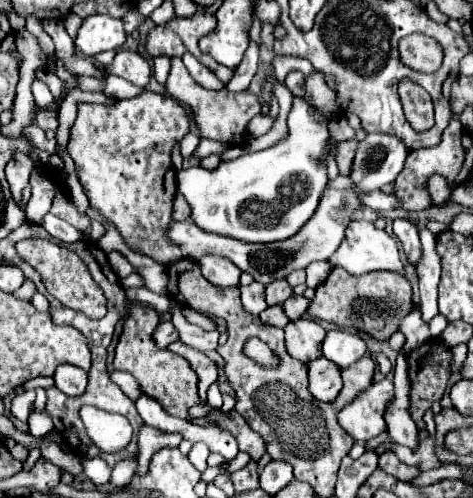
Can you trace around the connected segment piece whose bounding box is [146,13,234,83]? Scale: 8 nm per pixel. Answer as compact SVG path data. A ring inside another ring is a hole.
M196 13L192 17L174 17L166 25L150 29L146 37L146 51L150 57L182 57L186 51L190 51L202 65L206 65L214 75L228 83L232 79L232 69L216 63L210 55L202 55L198 49L198 41L214 31L216 17L206 13Z

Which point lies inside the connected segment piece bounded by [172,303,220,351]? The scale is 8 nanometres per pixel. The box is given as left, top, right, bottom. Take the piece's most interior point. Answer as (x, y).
(192, 335)

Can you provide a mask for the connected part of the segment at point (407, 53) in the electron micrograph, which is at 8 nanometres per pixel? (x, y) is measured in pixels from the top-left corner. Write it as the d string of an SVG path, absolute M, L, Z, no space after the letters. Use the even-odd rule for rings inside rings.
M408 35L398 43L398 51L402 63L420 73L434 73L444 59L440 43L428 35Z

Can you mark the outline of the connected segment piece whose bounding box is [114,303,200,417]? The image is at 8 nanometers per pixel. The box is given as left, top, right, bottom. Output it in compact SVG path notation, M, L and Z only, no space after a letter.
M132 303L128 305L128 319L124 321L124 331L116 345L114 369L126 369L128 373L132 373L142 393L156 399L168 415L188 417L188 409L200 403L198 387L196 387L198 377L192 371L192 367L188 367L186 359L174 355L168 349L158 349L156 345L152 345L152 331L156 323L158 323L158 313L152 307L142 307Z

